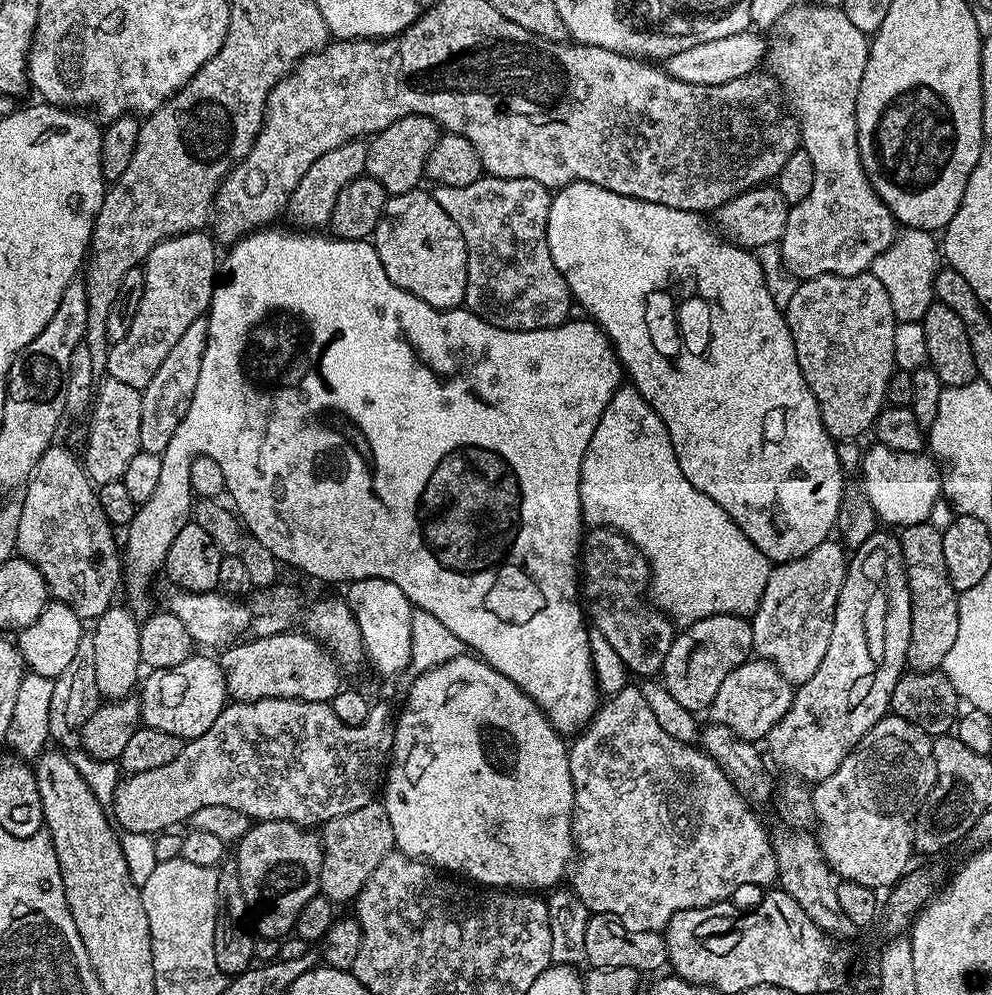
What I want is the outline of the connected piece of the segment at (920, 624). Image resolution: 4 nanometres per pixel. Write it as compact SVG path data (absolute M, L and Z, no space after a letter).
M929 523L899 529L908 588L912 592L912 625L907 667L914 672L934 672L943 665L947 652L958 638L958 610L961 601L946 570L946 553L942 550L944 533Z

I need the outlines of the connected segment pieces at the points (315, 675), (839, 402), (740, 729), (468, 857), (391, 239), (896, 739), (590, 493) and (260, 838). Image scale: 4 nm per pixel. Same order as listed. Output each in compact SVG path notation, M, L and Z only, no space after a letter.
M293 630L273 636L257 636L245 639L243 642L233 642L219 653L218 659L222 674L228 683L228 695L233 701L252 703L258 702L259 699L296 699L302 702L326 703L332 701L334 694L342 687L340 681L342 668L337 663L336 657L316 637L308 635L304 630Z
M870 270L853 276L819 276L802 280L797 283L794 298L790 298L783 313L794 338L794 350L798 354L802 378L806 378L806 386L818 402L822 426L826 426L832 439L837 442L859 441L863 432L873 431L878 414L886 407L888 383L898 368L894 354L898 321L894 306L890 306L890 294L886 294L886 286L882 286L882 282L878 282Z
M749 658L742 666L726 674L718 694L714 694L710 716L715 723L730 726L730 730L734 730L734 734L738 734L742 739L760 742L782 718L782 714L790 710L793 695L793 684L782 678L782 674L770 661Z
M462 654L458 658L450 658L450 662L442 662L442 666L434 666L434 670L426 670L426 674L413 679L405 696L408 697L404 700L404 709L399 709L398 715L395 717L396 733L394 734L390 767L387 769L386 779L382 784L382 803L386 814L390 814L390 826L394 826L396 848L405 852L407 856L427 860L445 873L459 874L485 888L555 889L559 885L556 883L564 875L564 879L569 875L570 865L574 860L572 842L574 782L570 778L569 745L566 743L565 737L557 732L555 726L548 721L548 715L519 686L510 682L510 678L506 678L506 674L494 670L484 660L472 654Z
M417 190L388 196L384 213L370 240L376 245L378 262L382 262L386 278L390 278L394 286L422 298L422 302L435 308L463 305L468 273L466 242L462 230L454 226L454 218L438 206L431 191Z
M893 714L883 716L879 722L874 725L869 732L864 735L862 742L858 742L858 746L854 746L854 750L842 762L842 766L838 766L838 770L834 770L834 774L830 774L830 778L819 781L815 785L816 789L810 792L810 812L820 823L820 832L818 831L818 839L820 841L820 849L824 855L824 861L832 867L840 880L856 880L862 886L873 890L891 889L892 885L897 884L901 878L909 871L912 856L914 857L914 845L916 843L916 815L920 813L920 807L926 802L926 798L930 794L930 790L934 790L934 782L936 781L936 763L934 762L934 750L932 749L933 737L925 733L918 726L912 725L908 721L904 721L901 717Z
M631 386L617 388L616 393L610 398L606 410L598 418L594 438L590 438L590 446L582 458L580 512L584 515L585 525L613 528L616 532L621 532L627 540L636 544L637 550L648 559L648 566L652 569L650 581L652 603L661 612L671 617L677 625L687 626L702 618L710 618L723 612L731 612L734 616L748 618L756 611L774 567L772 561L766 558L766 554L762 554L762 550L758 550L758 546L754 546L754 542L750 542L750 538L746 538L746 534L742 534L742 530L734 522L734 518L730 518L730 514L726 514L726 510L722 510L722 506L718 506L718 502L714 502L714 498L706 498L706 494L702 494L702 490L694 490L694 486L690 486L690 482L686 482L686 474L682 474L682 466L678 466L678 458L674 458L674 446L670 446L670 434L666 430L662 418L658 418L658 414L648 405L646 398L642 398L642 394L638 394L636 388Z
M262 820L253 823L248 829L248 833L235 845L234 859L238 866L238 878L242 878L242 894L246 898L251 915L254 917L254 928L261 936L284 938L284 935L291 933L295 929L298 922L298 914L302 914L302 906L306 906L306 902L310 902L310 898L314 898L320 892L320 875L322 874L322 858L324 857L324 848L320 844L319 835L315 831L309 830L307 827L295 824L290 821L268 821Z

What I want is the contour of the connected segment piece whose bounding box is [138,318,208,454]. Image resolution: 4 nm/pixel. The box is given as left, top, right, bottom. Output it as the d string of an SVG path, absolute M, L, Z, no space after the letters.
M207 319L190 322L186 334L182 334L170 354L166 354L166 362L158 366L158 374L154 374L154 378L150 378L141 391L142 426L138 433L141 452L160 454L166 450L166 446L170 446L170 438L174 438L178 422L182 422L182 418L186 418L186 410L190 410L190 398L194 398L194 386L198 386L198 374L202 370L202 354L206 350L207 341Z

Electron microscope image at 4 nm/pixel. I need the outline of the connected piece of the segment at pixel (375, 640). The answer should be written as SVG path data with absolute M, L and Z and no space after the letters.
M386 578L353 580L347 585L346 591L348 609L354 614L362 634L367 663L372 663L382 675L389 678L407 673L412 653L410 618L414 609L406 594L402 594L394 582L386 582Z

